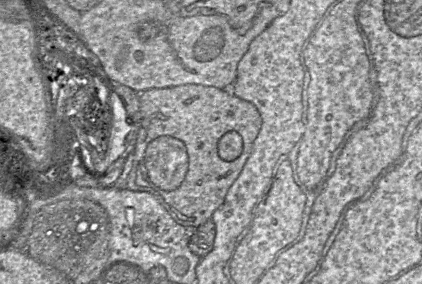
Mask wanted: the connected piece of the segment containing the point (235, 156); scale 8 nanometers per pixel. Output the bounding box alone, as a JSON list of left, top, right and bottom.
[126,84,262,227]

